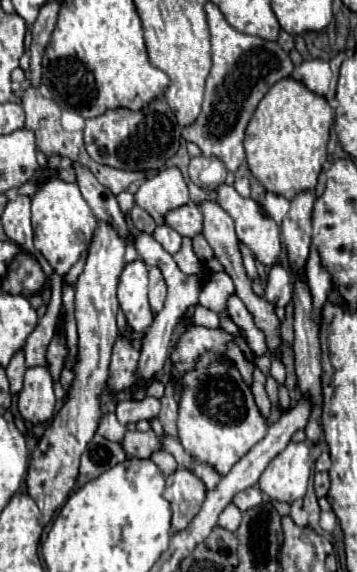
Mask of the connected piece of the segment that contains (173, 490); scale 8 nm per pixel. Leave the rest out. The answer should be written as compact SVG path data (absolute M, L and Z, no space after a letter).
M179 467L175 473L167 477L163 497L171 503L171 529L173 533L179 533L199 513L201 503L205 499L205 485L199 477L195 477L195 473L191 473L185 467Z

